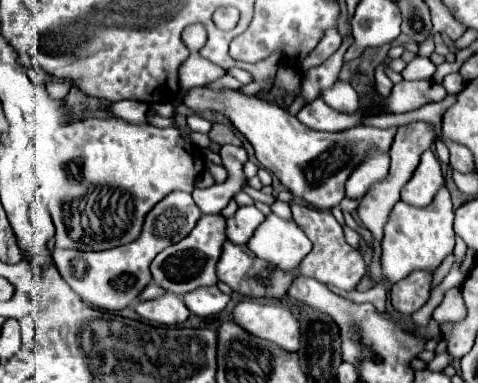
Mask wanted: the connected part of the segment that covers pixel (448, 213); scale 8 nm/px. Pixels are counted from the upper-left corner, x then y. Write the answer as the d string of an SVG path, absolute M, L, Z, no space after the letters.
M442 188L434 202L426 208L415 207L405 202L398 202L392 210L392 216L384 228L384 238L382 238L382 278L390 284L396 284L404 280L408 274L416 270L426 270L434 272L448 254L454 250L454 208L450 202L450 194L446 188Z

